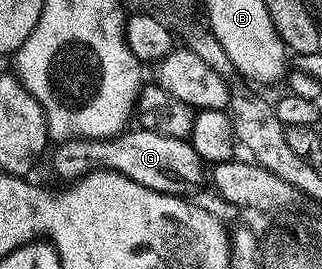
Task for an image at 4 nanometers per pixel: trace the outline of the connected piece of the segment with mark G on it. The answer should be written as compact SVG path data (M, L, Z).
M132 128L117 133L115 137L59 142L55 146L56 150L51 150L53 171L64 183L71 183L96 169L109 169L134 179L134 183L142 183L142 187L173 195L187 194L186 191L191 185L198 184L203 177L205 180L205 162L200 160L198 151L194 151L191 140L174 139L170 135L158 135L158 131Z

